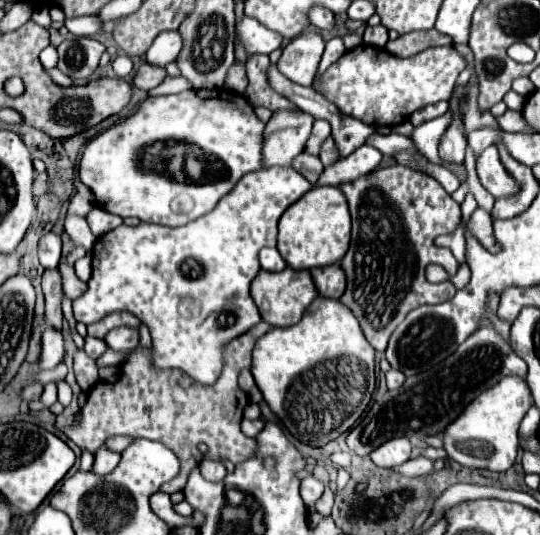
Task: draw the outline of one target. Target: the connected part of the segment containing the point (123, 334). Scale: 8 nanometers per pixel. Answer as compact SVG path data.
M117 327L107 333L107 345L115 351L129 351L139 345L139 327Z

